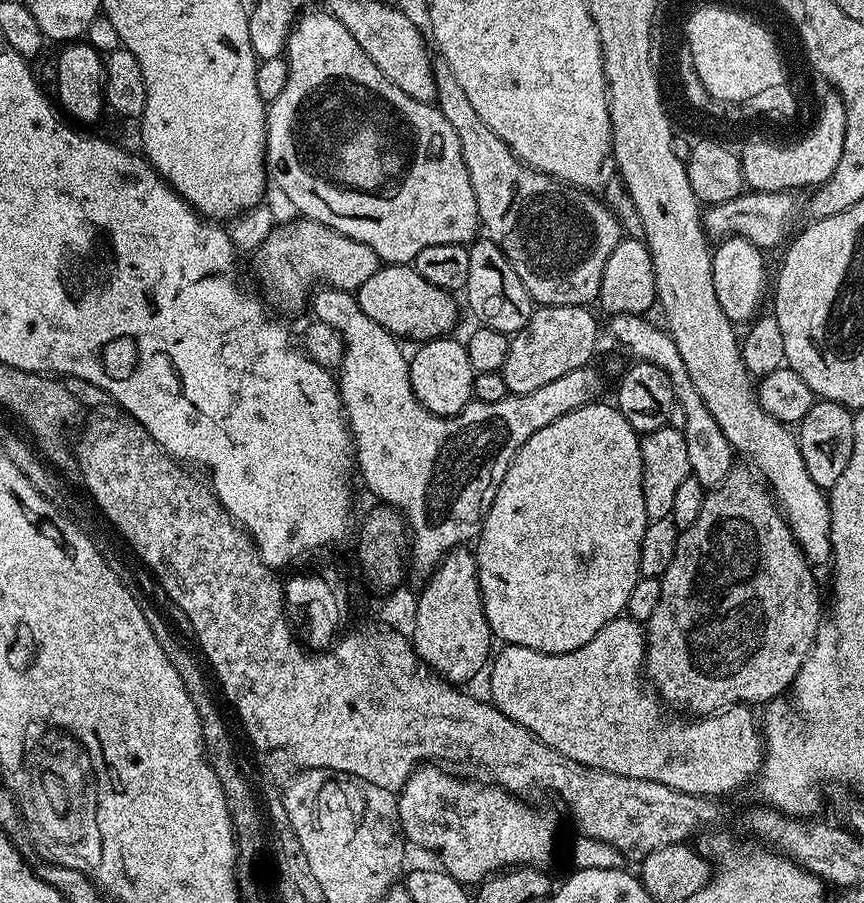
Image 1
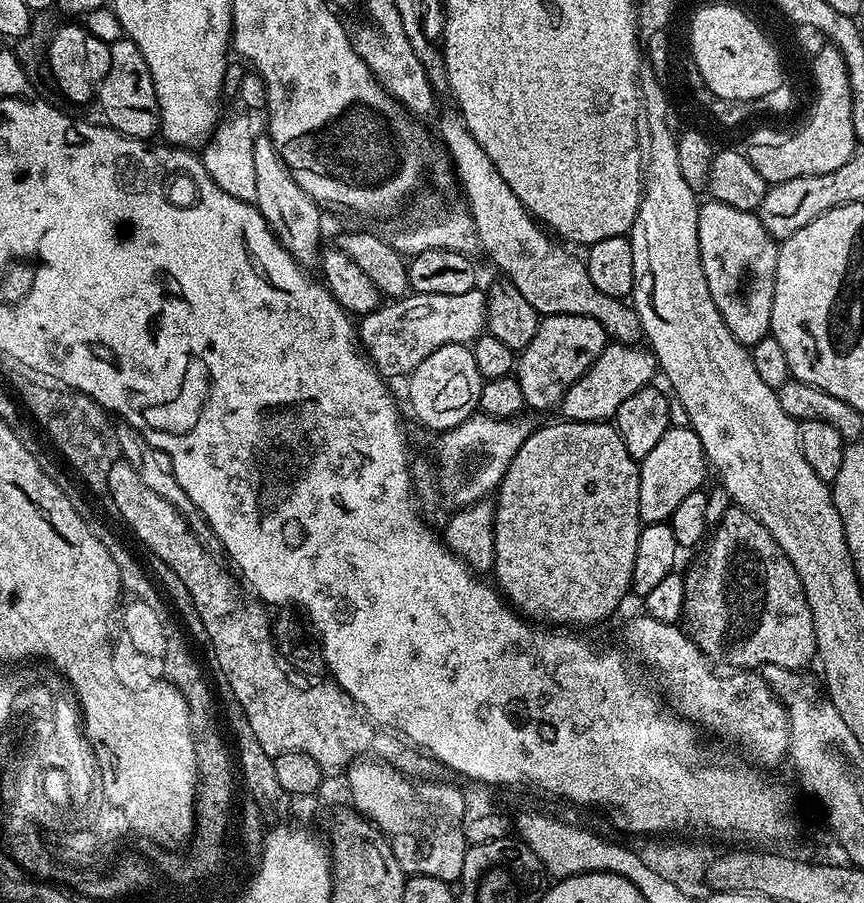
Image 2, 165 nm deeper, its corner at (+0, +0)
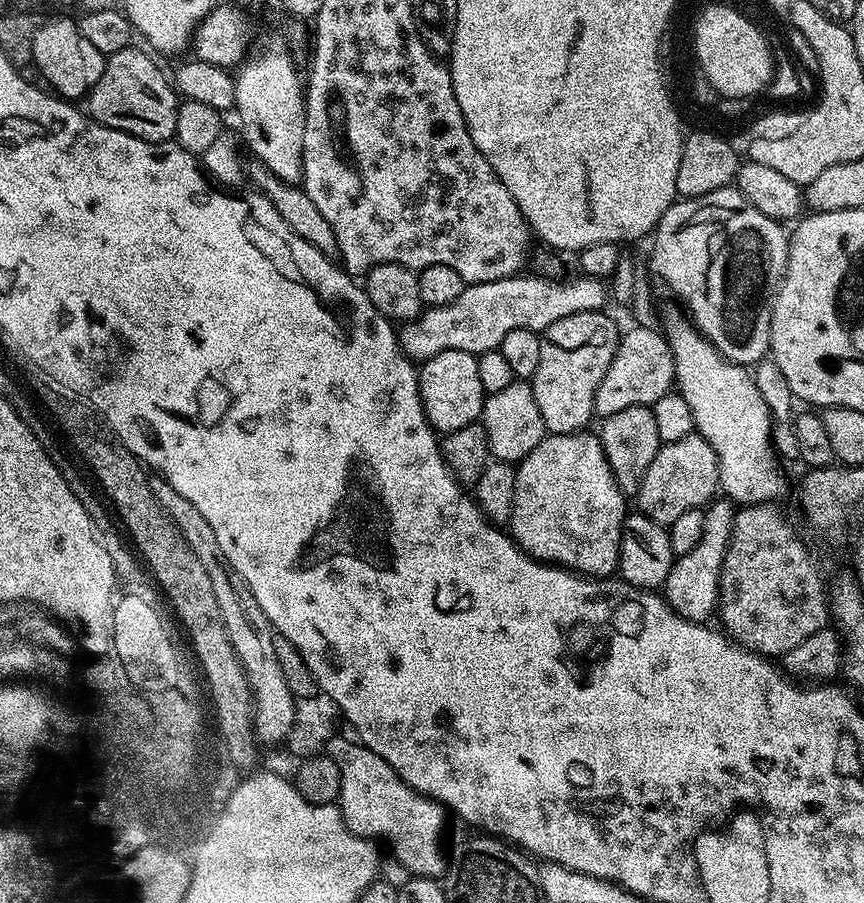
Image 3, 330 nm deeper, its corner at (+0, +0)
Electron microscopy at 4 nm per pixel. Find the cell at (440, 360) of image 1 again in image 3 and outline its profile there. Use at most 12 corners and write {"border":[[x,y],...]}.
{"border":[[473,353],[419,365],[424,413],[437,433],[481,419],[486,394]]}

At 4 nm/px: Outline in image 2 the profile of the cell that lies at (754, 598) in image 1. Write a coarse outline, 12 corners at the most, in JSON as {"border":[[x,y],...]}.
{"border":[[729,507],[683,573],[717,665],[807,669],[814,618],[766,526]]}

